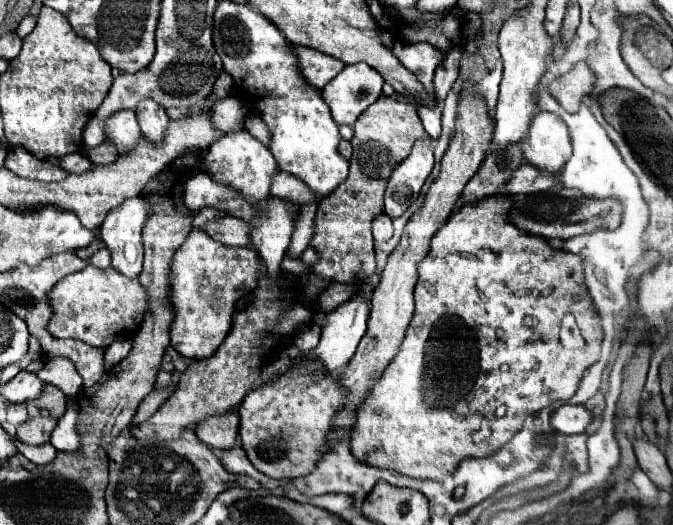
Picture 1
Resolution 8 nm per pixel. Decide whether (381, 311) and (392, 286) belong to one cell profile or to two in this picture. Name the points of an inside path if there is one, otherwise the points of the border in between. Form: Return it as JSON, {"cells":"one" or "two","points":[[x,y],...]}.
{"cells":"one","points":[[390,299]]}

